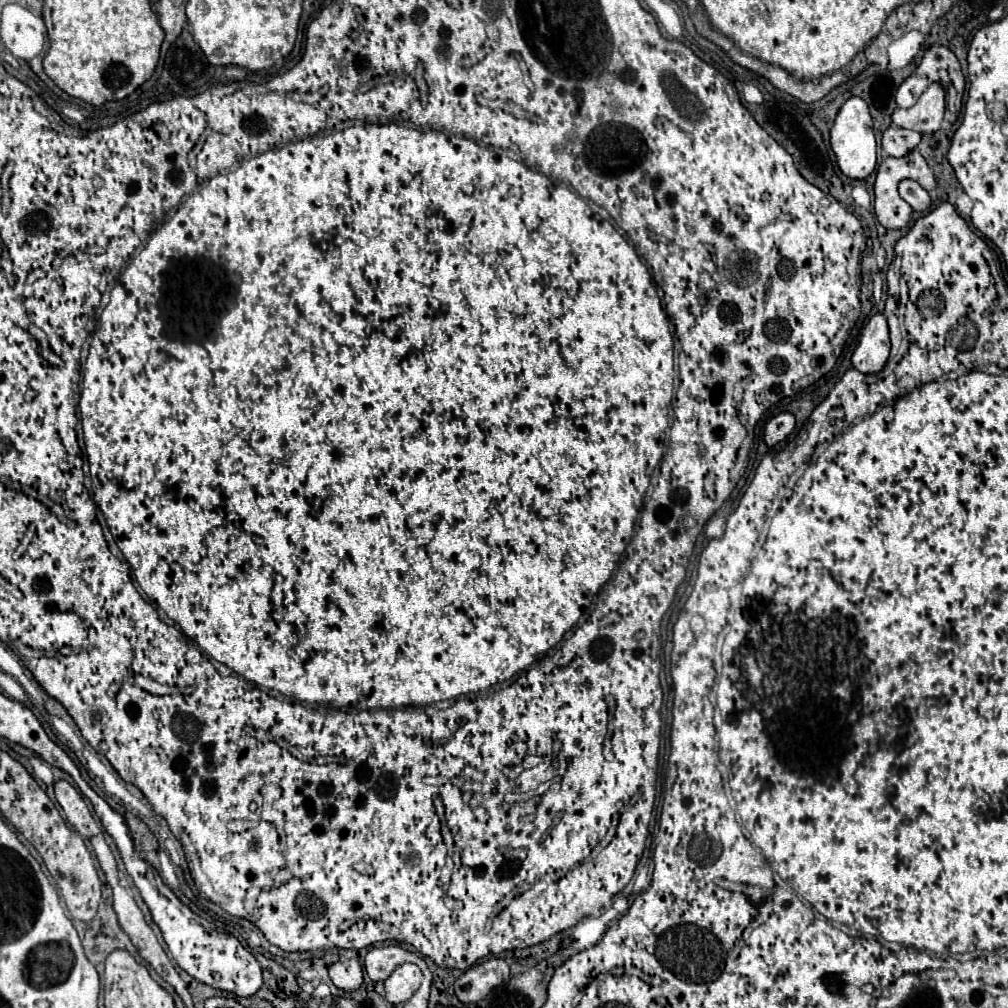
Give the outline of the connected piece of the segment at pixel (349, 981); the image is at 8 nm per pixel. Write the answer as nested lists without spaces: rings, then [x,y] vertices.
[[[343,960],[329,966],[329,976],[333,984],[345,992],[355,990],[363,984],[363,970],[357,960]]]

